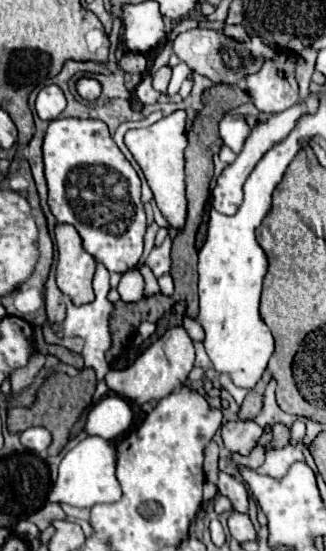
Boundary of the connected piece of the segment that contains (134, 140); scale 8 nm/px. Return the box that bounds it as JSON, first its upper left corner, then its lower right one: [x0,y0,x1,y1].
[124,109,186,227]

